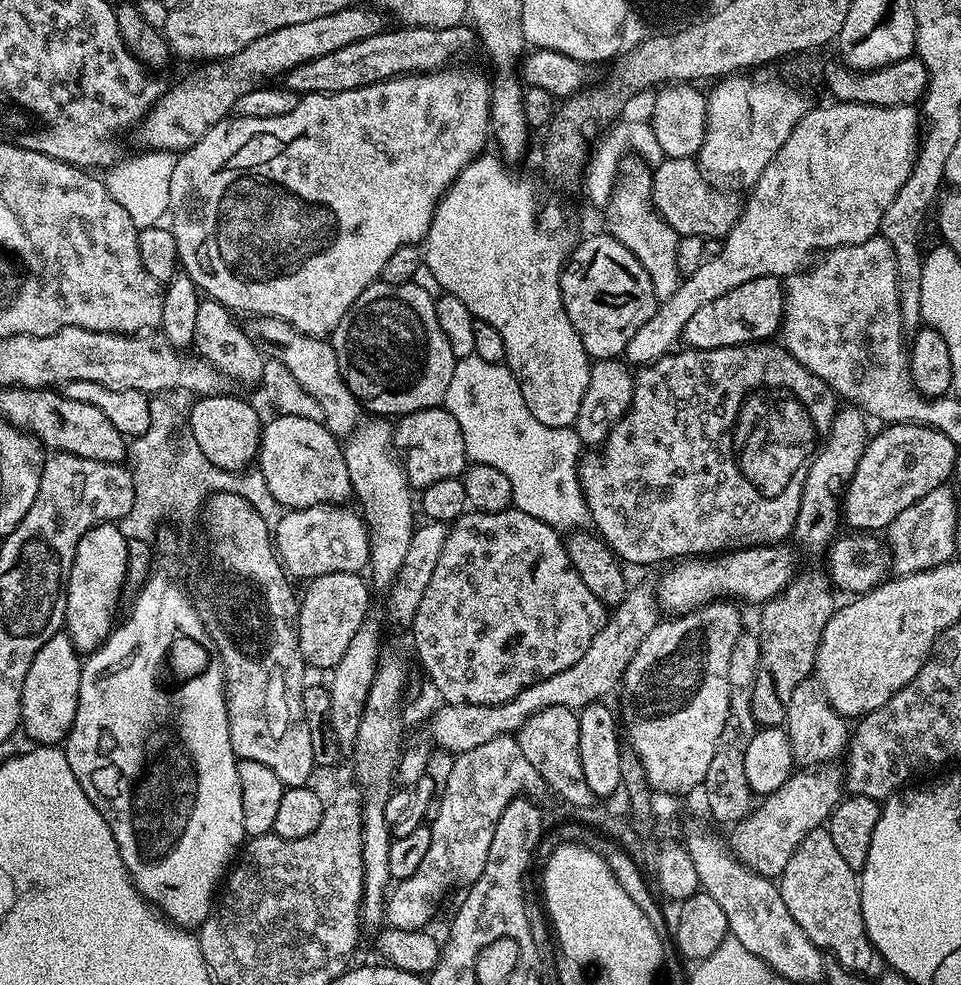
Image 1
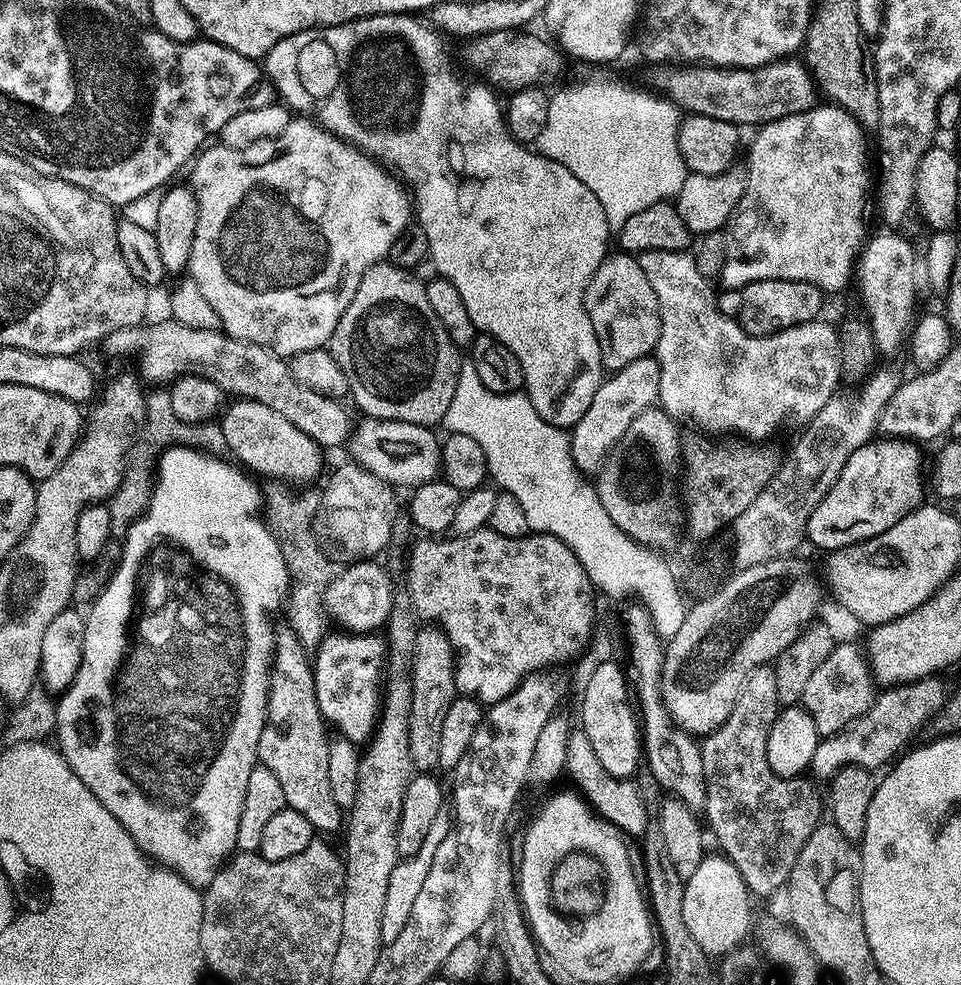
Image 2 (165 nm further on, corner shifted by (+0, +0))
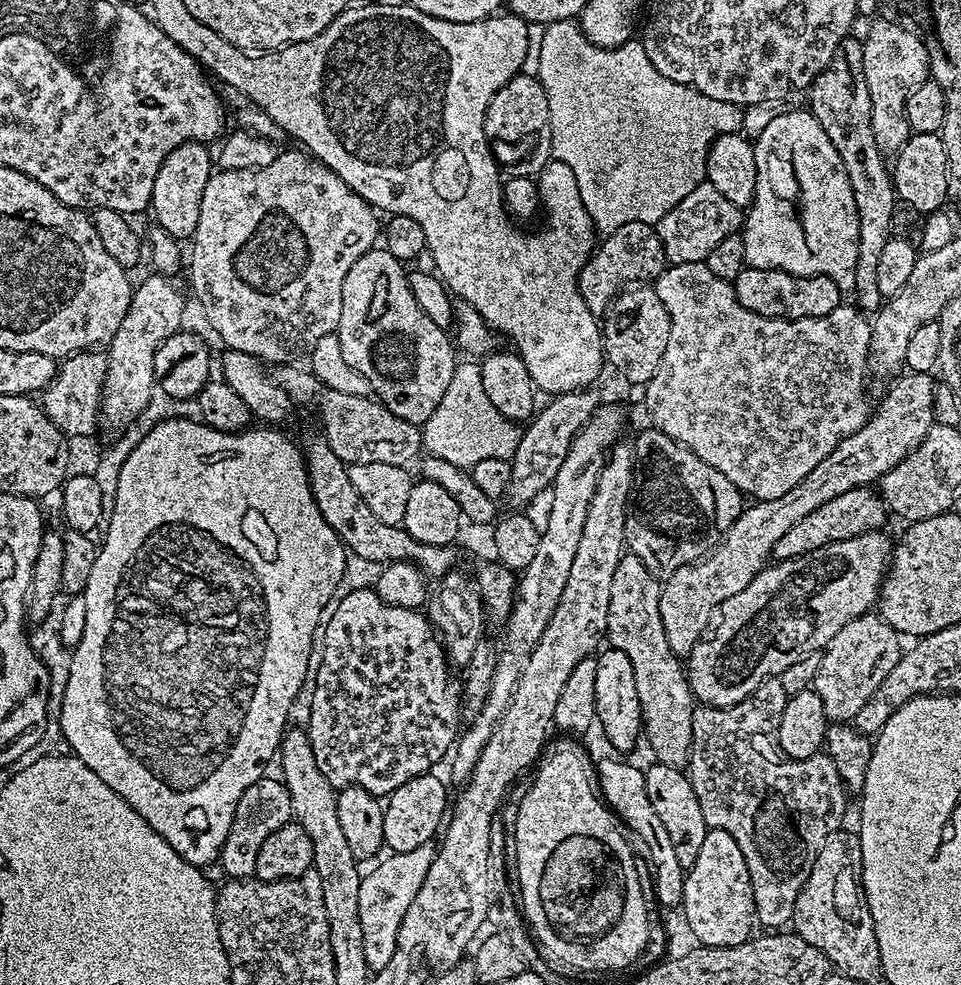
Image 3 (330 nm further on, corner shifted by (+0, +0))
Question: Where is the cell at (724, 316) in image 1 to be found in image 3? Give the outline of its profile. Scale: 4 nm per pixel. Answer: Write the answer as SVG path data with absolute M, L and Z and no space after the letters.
M744 267L738 278L731 281L738 302L754 314L769 316L775 320L801 320L802 318L822 318L830 310L840 307L842 294L834 282L825 276L791 276L781 268Z

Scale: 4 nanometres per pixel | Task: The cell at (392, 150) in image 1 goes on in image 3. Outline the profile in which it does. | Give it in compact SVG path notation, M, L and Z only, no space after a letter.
M296 150L300 152L284 152L281 151L274 162L270 162L270 166L265 168L258 168L256 170L216 170L213 171L212 177L206 182L206 194L202 194L202 210L200 211L200 217L198 218L198 226L196 227L196 235L194 237L194 243L196 245L192 248L192 288L200 295L200 304L204 307L204 316L208 319L208 324L214 331L220 335L220 340L225 345L225 349L234 352L245 352L251 356L258 357L265 365L273 366L292 366L297 362L303 361L311 352L314 342L318 342L321 338L326 338L326 334L336 331L338 326L338 318L342 314L342 282L346 282L346 274L350 274L350 266L354 266L354 262L358 262L358 258L362 258L362 254L366 254L377 243L378 237L382 232L381 221L376 221L378 217L377 209L373 208L368 201L364 200L346 184L334 172L334 170L327 167L325 164L321 164L319 160L313 158L307 151Z

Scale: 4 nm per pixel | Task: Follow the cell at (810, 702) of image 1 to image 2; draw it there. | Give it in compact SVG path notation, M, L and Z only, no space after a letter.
M837 643L826 662L822 662L822 666L810 674L810 682L806 682L806 690L802 690L800 704L814 720L821 738L827 738L838 734L851 720L856 720L866 714L866 710L870 710L874 699L872 688L874 681L861 649L859 652L852 644Z

